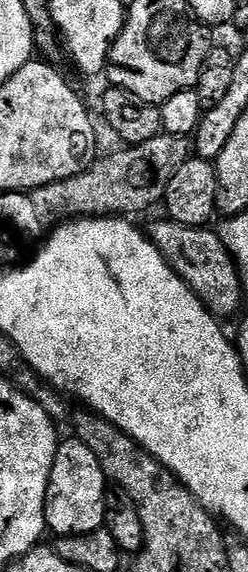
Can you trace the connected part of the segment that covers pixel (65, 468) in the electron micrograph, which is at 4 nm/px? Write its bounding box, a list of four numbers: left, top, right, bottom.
[47,440,109,536]

